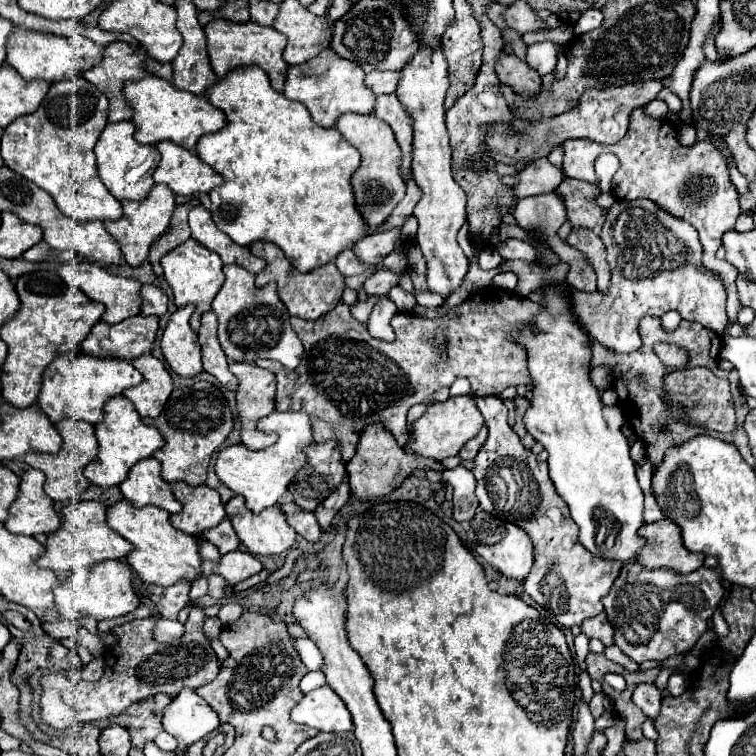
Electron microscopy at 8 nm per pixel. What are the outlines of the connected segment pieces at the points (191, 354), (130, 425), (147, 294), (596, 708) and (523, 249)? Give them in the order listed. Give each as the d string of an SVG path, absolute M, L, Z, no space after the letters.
M188 304L174 312L162 336L164 358L182 378L192 378L202 372L202 346L198 344L196 332L188 324L194 310L196 308Z
M114 396L106 408L104 408L104 420L100 424L96 424L96 438L98 438L98 456L96 460L92 460L86 468L84 468L84 476L102 488L110 488L110 486L118 486L122 484L122 480L126 480L126 474L130 472L130 468L144 458L150 458L158 448L162 448L162 444L166 444L166 438L154 428L154 426L146 426L142 422L142 418L138 416L138 412L134 410L134 406L130 404L130 400L126 400L126 396Z
M144 286L142 300L142 316L164 316L168 312L168 296L156 286Z
M603 692L594 694L592 700L590 701L589 708L592 713L592 716L596 719L600 717L604 711L605 707L603 706L603 699L605 694Z
M516 238L504 240L498 252L504 260L536 260L536 250L532 248L532 244L516 240Z

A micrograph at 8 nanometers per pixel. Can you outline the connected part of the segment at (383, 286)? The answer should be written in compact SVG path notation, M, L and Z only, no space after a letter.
M380 268L376 274L372 274L372 276L364 282L362 290L364 290L368 296L382 296L382 294L388 294L388 290L390 290L392 286L396 286L398 280L400 280L400 274L394 274L394 272L390 272L390 270Z

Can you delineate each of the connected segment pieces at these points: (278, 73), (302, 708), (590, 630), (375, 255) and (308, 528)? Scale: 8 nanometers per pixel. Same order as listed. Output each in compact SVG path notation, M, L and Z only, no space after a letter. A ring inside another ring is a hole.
M212 20L206 28L206 38L208 38L208 56L212 62L212 68L218 78L226 78L228 72L242 68L242 66L260 66L262 70L268 72L272 86L278 92L284 92L284 82L286 82L286 70L288 64L282 58L282 52L286 48L286 36L280 34L274 28L258 26L254 22L246 24L234 24L226 20Z
M328 686L308 692L292 710L292 720L316 728L318 732L352 730L352 716L340 696Z
M606 612L588 618L582 626L582 634L586 634L588 638L598 638L604 646L612 646L614 644L614 630L606 618Z
M398 228L380 230L380 232L374 232L374 234L358 240L354 246L354 252L362 262L378 266L378 264L382 264L382 258L392 252L392 244L396 244L396 240L400 240Z
M290 502L290 504L282 504L280 510L288 516L288 524L308 542L318 542L322 530L320 524L316 520L316 516L312 512L302 512L302 508L298 508L298 504Z

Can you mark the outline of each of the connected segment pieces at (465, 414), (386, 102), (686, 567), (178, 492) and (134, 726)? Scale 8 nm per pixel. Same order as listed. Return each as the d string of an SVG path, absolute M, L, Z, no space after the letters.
M464 394L464 396L454 396L448 398L442 404L432 404L424 412L422 418L414 422L414 442L412 448L420 456L428 456L434 460L444 460L448 456L456 456L460 448L472 440L484 426L484 418L478 412L476 406L476 396L474 394Z
M382 94L376 98L376 110L374 114L390 124L390 128L396 134L396 140L402 148L402 178L410 172L410 162L412 162L412 116L406 112L402 102L398 100L396 94Z
M668 518L644 524L640 528L640 536L646 538L646 548L640 552L638 562L646 568L672 568L688 574L704 564L706 556L686 550L682 544L682 530Z
M176 482L172 484L172 492L184 508L180 514L172 514L170 522L174 528L186 534L202 536L208 528L218 526L226 518L220 494L206 484L190 486Z
M156 694L156 696L152 696L152 700L140 700L140 702L132 704L130 708L126 708L126 712L122 712L116 718L96 722L96 726L98 728L106 728L110 724L124 726L130 732L132 746L144 748L146 742L154 742L154 738L164 730L162 712L170 702L172 702L170 696Z

